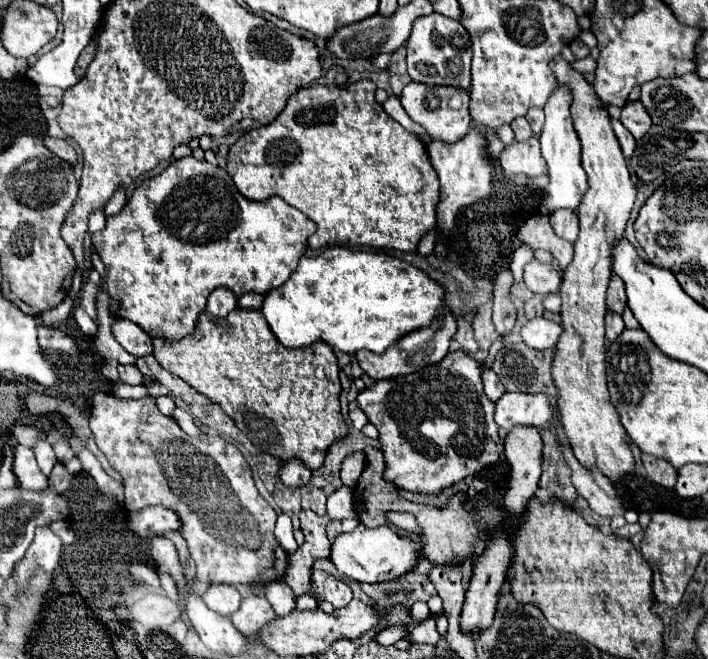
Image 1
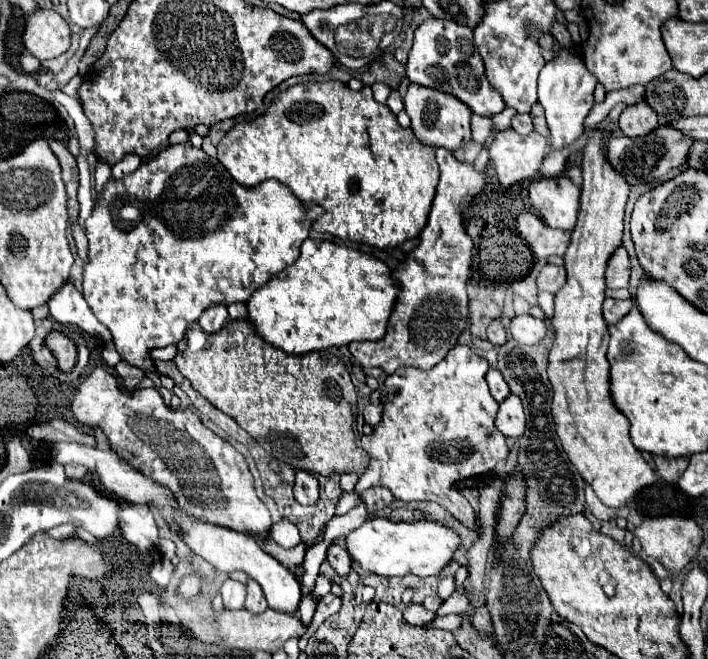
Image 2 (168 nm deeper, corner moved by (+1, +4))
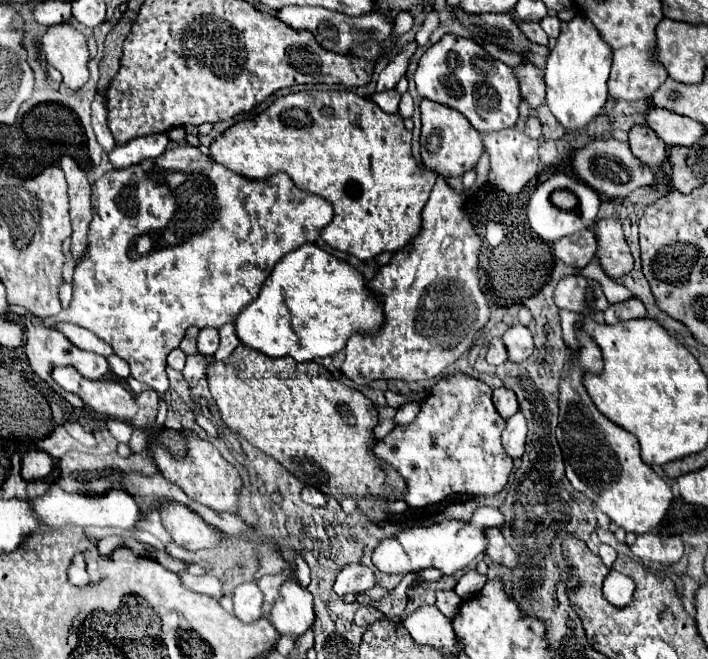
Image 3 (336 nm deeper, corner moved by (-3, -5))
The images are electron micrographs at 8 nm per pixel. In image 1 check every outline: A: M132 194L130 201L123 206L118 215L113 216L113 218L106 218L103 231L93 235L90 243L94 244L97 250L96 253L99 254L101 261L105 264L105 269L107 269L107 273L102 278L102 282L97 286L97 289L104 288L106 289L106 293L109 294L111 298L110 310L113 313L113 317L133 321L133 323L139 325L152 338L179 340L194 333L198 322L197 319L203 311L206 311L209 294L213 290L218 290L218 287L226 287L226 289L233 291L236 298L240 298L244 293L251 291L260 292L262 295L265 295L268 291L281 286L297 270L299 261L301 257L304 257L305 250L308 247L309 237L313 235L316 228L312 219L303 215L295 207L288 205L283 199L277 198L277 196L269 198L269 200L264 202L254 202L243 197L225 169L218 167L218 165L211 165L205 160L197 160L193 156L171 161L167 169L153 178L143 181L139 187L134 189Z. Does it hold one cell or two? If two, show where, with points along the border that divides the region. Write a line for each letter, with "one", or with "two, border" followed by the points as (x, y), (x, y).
A: one

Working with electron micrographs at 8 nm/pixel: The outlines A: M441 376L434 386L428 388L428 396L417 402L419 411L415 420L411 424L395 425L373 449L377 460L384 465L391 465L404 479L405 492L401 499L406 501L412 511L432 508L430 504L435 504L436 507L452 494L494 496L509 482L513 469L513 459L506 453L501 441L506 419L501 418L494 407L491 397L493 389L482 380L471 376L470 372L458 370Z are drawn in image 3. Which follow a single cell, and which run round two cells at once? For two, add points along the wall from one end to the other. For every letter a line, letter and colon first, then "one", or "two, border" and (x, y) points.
A: one

